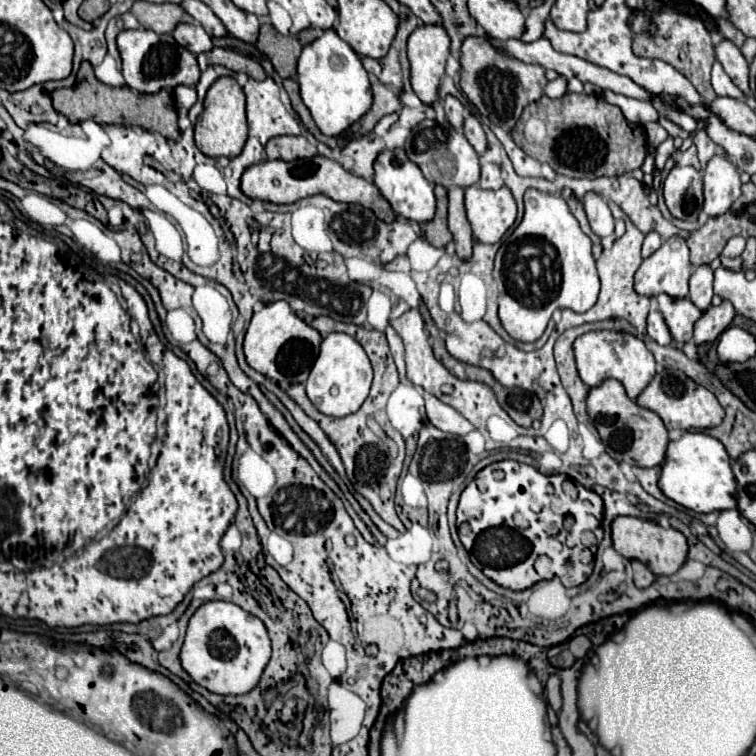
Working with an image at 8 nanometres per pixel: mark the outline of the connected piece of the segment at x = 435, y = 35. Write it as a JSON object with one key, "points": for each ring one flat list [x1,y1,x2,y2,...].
{"points":[[423,26,409,36,411,88,425,106,439,102,439,80,449,58,449,36,443,26]]}

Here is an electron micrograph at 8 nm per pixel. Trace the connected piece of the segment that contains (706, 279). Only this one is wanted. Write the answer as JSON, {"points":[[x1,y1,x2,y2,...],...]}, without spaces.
{"points":[[701,264,689,278,689,300,699,310,705,310,711,306,711,298,713,298,713,270,709,268,709,264]]}

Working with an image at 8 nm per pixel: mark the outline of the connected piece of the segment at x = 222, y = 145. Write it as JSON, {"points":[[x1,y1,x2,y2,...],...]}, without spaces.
{"points":[[233,76,219,78,205,96,205,110,201,114,201,142,199,150,205,156,235,158,247,142,247,120,245,120,245,94]]}

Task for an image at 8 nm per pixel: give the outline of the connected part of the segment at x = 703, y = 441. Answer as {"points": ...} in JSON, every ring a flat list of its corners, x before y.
{"points":[[685,432,681,440,669,442,667,460,663,464,659,478,659,488,667,498,695,512,707,514,707,512,737,508,737,500,735,500,737,480,731,470,731,458,725,446,709,434]]}

